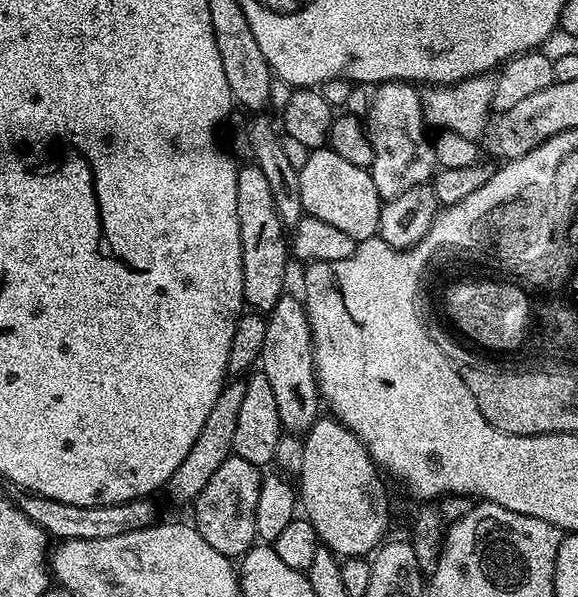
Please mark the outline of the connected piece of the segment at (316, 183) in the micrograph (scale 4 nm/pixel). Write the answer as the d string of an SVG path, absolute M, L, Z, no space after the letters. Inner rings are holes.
M332 147L311 149L306 158L306 166L298 169L302 177L302 206L305 213L314 218L322 218L329 226L350 234L357 242L364 242L377 235L380 230L381 198L378 186L374 186L371 171L362 166L353 166L335 152Z

